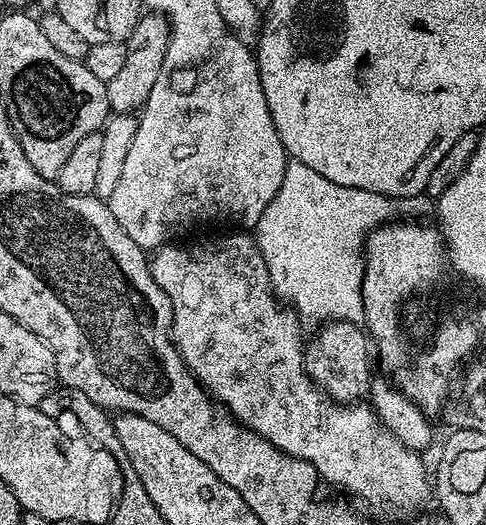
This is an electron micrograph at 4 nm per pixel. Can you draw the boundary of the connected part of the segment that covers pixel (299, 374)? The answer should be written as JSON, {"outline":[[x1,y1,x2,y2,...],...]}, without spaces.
{"outline":[[234,234,238,235,226,235,223,239,214,239,211,243,198,243,195,247,174,247,178,245,160,247,157,251,153,252,152,258,150,259,150,272,156,281,156,285,160,285,160,289,164,289,164,293,172,301,172,313,174,314,172,338,174,340,174,346,181,353,182,360,190,367,190,372,198,378,198,382,243,427,247,427,250,431,256,432,257,435,267,439,272,445,279,447,284,453,288,453,297,459,308,461,318,470,319,476,325,482,327,479,328,482,335,483,338,487,347,487,352,494,359,495,362,499,380,499,382,502,388,503,390,506,398,509,418,508,423,503,426,495,429,496,432,491,432,483,428,478,428,471,426,475,426,467,422,464,423,456,419,452,405,447,389,429,384,427,373,407,362,401,355,402,353,405,343,405,334,402,327,398,311,382,306,366,303,363,304,337,302,339,301,333,294,328,293,321,286,316,287,308,283,306,278,296,274,293,274,287,270,284,268,269,264,265,264,257,260,253,257,242,251,236,250,239,246,236,249,234]]}

